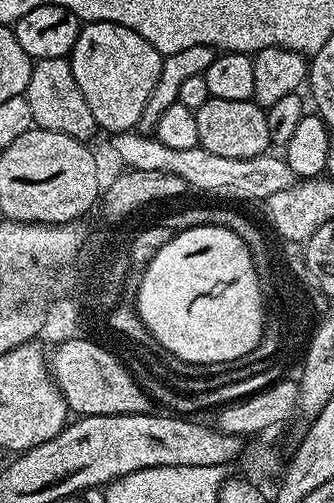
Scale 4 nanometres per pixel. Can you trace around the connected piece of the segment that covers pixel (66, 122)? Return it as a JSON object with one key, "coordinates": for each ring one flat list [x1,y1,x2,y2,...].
{"coordinates":[[46,58,35,61,28,88,23,95,30,102,30,114,35,127,54,130,58,134,70,134,70,138,85,142,91,141,92,135,97,135,98,129,90,114,90,106,86,106,82,90,78,90,78,81,74,79,71,59]]}

